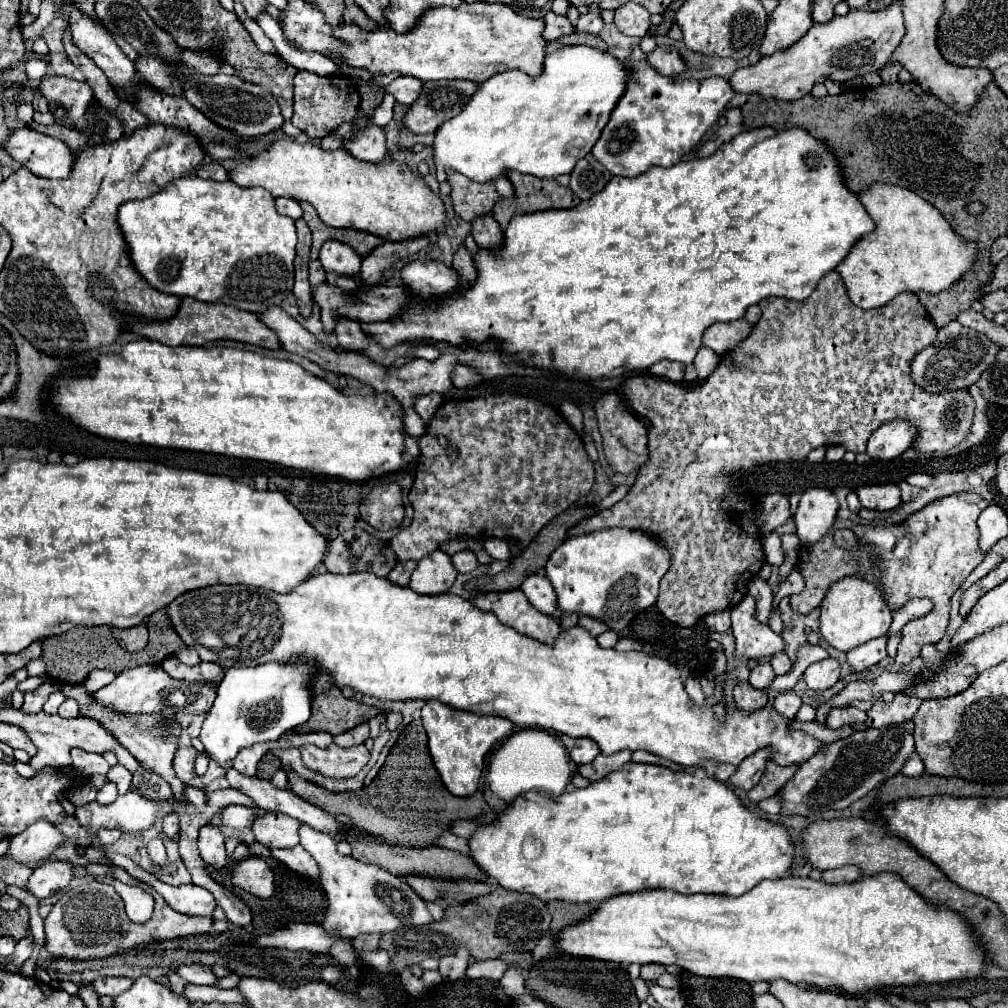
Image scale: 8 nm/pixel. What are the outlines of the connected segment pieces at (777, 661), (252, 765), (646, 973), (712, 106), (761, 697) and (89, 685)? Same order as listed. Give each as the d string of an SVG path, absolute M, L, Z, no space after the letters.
M780 653L780 655L772 655L772 661L770 661L772 669L776 671L776 675L786 675L792 671L794 667L794 661L790 661L790 657L786 653Z
M262 743L262 745L252 745L252 747L246 747L244 751L240 751L240 755L232 761L232 767L244 775L254 775L256 773L256 767L258 767L258 761L262 759L262 755L274 747L274 743Z
M652 963L652 965L642 965L642 979L650 979L650 981L656 981L662 973L666 971L664 965L658 965L658 963Z
M640 47L632 49L630 61L624 67L626 75L630 75L626 91L618 99L598 143L592 147L592 155L612 175L636 177L652 165L672 167L680 163L688 151L696 149L704 133L718 121L720 111L736 95L724 77L696 81L660 75L650 67Z
M738 681L736 687L734 687L734 703L740 711L754 713L768 703L768 695L766 695L766 691L754 689L750 683L740 683Z
M94 669L86 681L84 681L84 689L86 691L98 691L102 687L110 684L110 681L116 677L116 673L112 671L104 671L104 669Z

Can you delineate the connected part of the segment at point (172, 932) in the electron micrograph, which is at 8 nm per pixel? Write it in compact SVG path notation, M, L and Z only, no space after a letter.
M118 867L114 871L114 877L126 885L136 885L144 891L148 891L154 901L154 915L150 921L136 925L128 919L124 911L122 897L106 883L92 881L88 885L74 887L70 891L64 891L58 903L52 907L50 915L44 919L44 931L46 931L46 943L44 949L50 953L54 959L104 959L110 955L124 953L128 949L134 949L138 945L150 945L150 943L162 943L162 941L172 941L178 937L188 937L188 935L202 935L212 931L212 919L210 917L192 917L174 911L162 895L156 893L156 889L144 881L134 879L132 875L126 873L126 869Z

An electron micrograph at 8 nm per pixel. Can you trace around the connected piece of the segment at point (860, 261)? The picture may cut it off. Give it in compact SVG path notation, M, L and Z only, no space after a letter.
M882 183L872 185L868 191L860 193L860 201L864 203L868 215L874 219L876 231L868 235L868 239L860 239L860 243L856 243L856 247L852 247L852 251L848 253L848 259L844 259L844 265L836 269L844 279L854 305L862 309L874 309L884 307L900 293L942 293L948 291L976 265L978 245L958 235L952 229L952 225L944 219L944 215L932 203L924 201L920 195L914 195L912 191L906 191L902 187Z

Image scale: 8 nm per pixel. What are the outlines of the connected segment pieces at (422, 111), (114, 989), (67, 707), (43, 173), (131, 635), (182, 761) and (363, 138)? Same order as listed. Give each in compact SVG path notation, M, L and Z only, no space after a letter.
M432 81L424 83L420 97L404 113L402 125L410 133L434 133L444 119L458 115L476 91L476 83L464 81Z
M98 977L92 983L92 987L98 995L110 995L110 997L124 993L126 989L130 989L130 985L132 985L132 979L128 979L128 977Z
M68 697L68 699L66 699L62 705L60 705L60 711L58 711L58 715L60 715L60 717L64 717L64 719L78 717L78 715L80 715L80 711L78 711L78 703L76 703L76 699Z
M16 129L6 141L6 151L38 177L68 179L72 173L74 153L66 143L34 129Z
M138 625L132 629L114 627L112 633L126 651L142 651L148 645L148 627L146 625Z
M184 747L184 749L176 751L176 755L174 755L174 771L176 771L176 777L182 783L188 783L190 779L196 777L194 759L196 759L196 749L194 747Z
M372 125L368 131L360 133L352 143L348 143L348 153L354 155L360 161L380 163L386 157L386 137L384 131L376 125Z

